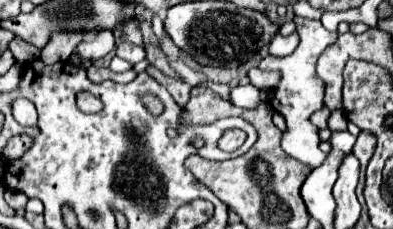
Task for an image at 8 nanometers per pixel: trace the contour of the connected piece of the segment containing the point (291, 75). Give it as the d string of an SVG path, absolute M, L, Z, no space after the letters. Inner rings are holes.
M295 16L293 22L297 24L297 34L301 38L295 52L289 54L289 56L283 56L283 58L267 56L267 58L261 60L259 68L261 70L279 70L281 72L281 82L271 94L271 102L275 100L273 102L275 110L283 114L285 124L287 124L287 128L283 132L283 138L281 138L281 148L289 156L293 156L295 160L307 164L309 168L317 168L327 160L327 154L319 150L321 140L317 136L317 128L309 122L309 114L323 108L323 82L315 74L315 66L317 66L319 56L325 52L325 48L329 48L337 40L339 34L325 30L319 20L309 20L309 18Z

